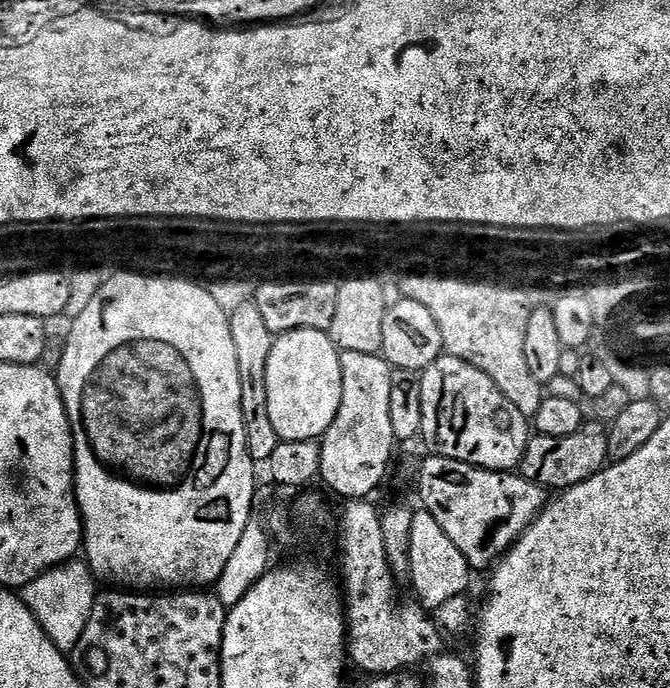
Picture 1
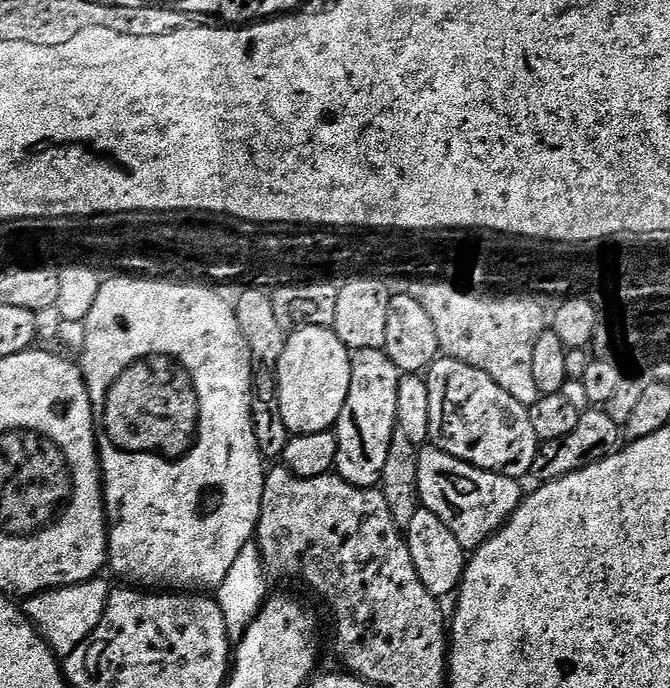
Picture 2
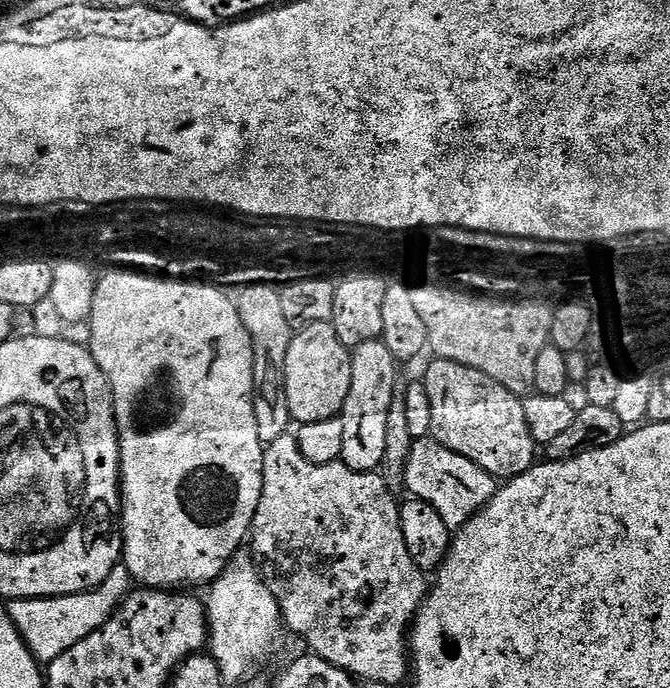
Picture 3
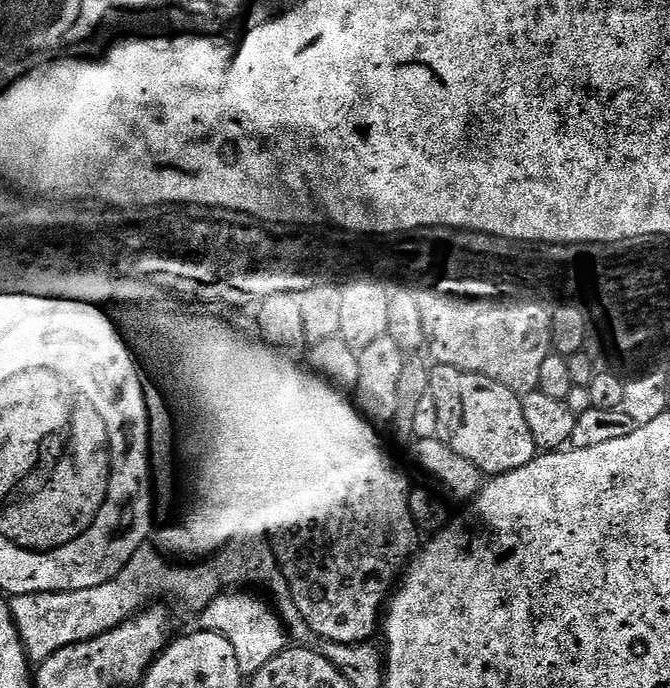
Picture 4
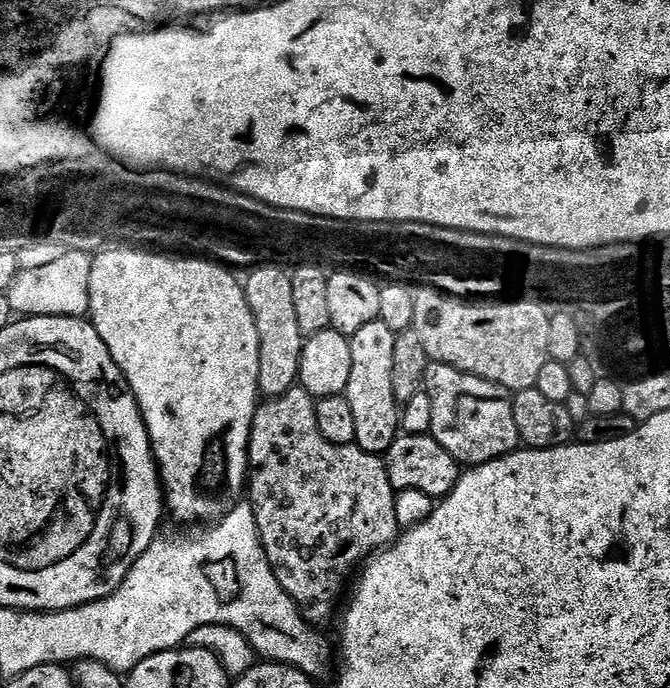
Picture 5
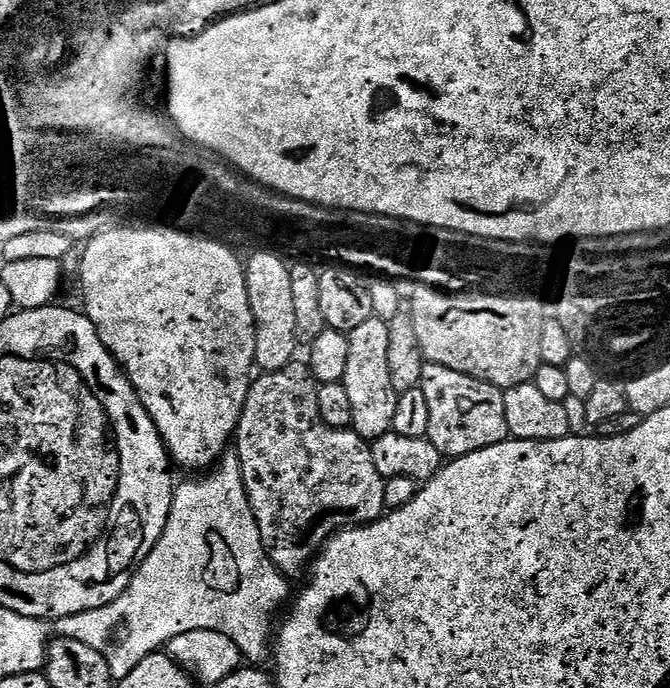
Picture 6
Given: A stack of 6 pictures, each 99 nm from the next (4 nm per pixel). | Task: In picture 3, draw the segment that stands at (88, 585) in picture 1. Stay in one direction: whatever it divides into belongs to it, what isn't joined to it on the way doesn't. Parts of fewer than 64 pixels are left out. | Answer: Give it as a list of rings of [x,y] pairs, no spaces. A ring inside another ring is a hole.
[[[117,566],[97,588],[69,596],[41,596],[39,600],[10,600],[6,607],[28,649],[40,662],[51,662],[58,654],[66,654],[70,646],[78,646],[82,638],[94,634],[116,612],[130,591],[128,569]]]

